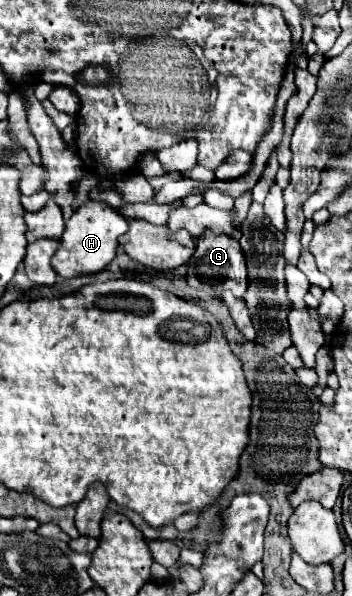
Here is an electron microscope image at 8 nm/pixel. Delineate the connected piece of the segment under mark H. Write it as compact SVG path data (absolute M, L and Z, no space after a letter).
M88 200L80 208L74 210L72 218L66 222L66 230L60 238L60 246L52 258L52 268L64 276L82 276L82 274L96 274L104 270L116 256L118 238L128 230L128 220L110 204L106 202L92 202Z

